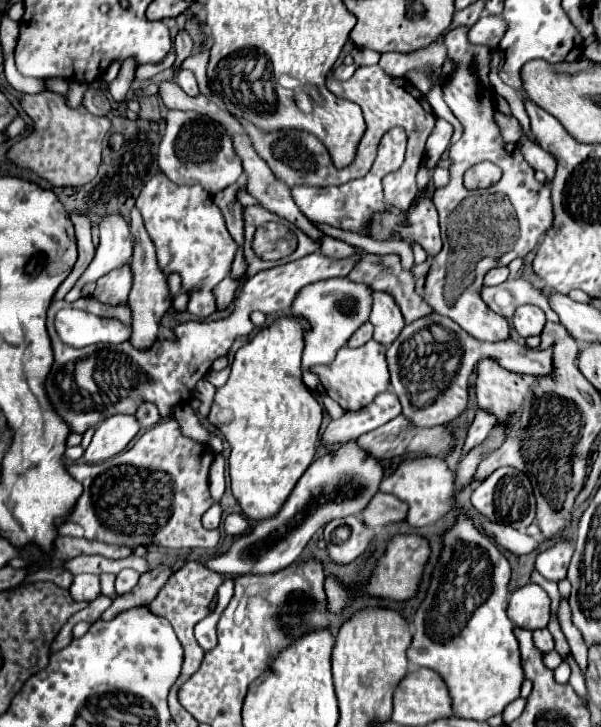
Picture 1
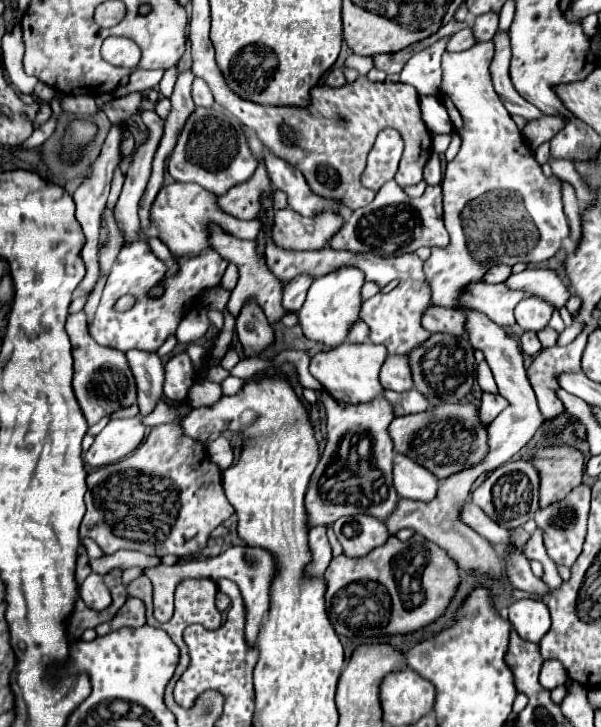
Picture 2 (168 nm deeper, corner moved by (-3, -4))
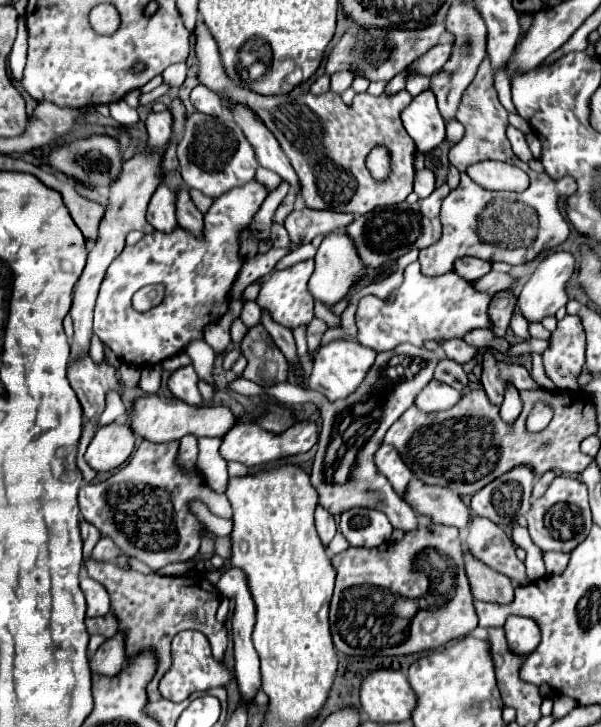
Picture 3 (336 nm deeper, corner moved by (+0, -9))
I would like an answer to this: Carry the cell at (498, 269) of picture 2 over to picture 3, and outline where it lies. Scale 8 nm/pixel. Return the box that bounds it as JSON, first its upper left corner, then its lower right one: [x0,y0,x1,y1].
[453,256,491,282]

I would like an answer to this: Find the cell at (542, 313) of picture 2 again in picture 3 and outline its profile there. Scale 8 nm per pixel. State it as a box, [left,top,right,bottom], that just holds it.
[519,250,575,322]

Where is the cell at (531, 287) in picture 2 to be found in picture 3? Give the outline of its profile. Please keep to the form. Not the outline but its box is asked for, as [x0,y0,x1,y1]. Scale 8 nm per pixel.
[471,270,521,294]

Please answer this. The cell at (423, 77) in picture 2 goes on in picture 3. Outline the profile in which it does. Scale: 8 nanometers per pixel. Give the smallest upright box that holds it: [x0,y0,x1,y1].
[407,78,429,96]

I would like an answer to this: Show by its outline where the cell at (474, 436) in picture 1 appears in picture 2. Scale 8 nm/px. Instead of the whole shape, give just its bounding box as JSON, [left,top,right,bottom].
[480,395,506,427]

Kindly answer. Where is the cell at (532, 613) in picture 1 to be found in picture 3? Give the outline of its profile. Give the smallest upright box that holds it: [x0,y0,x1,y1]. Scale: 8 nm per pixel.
[503,616,541,656]

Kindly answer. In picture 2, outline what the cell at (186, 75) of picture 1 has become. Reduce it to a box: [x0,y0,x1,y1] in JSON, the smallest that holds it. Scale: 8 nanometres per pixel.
[192,79,214,107]

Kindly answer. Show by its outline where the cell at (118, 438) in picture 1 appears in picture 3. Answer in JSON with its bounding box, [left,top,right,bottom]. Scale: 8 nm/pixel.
[85,422,135,472]

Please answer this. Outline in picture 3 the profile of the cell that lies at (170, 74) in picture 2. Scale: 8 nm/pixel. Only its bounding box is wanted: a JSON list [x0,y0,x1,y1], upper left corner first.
[161,62,187,88]

